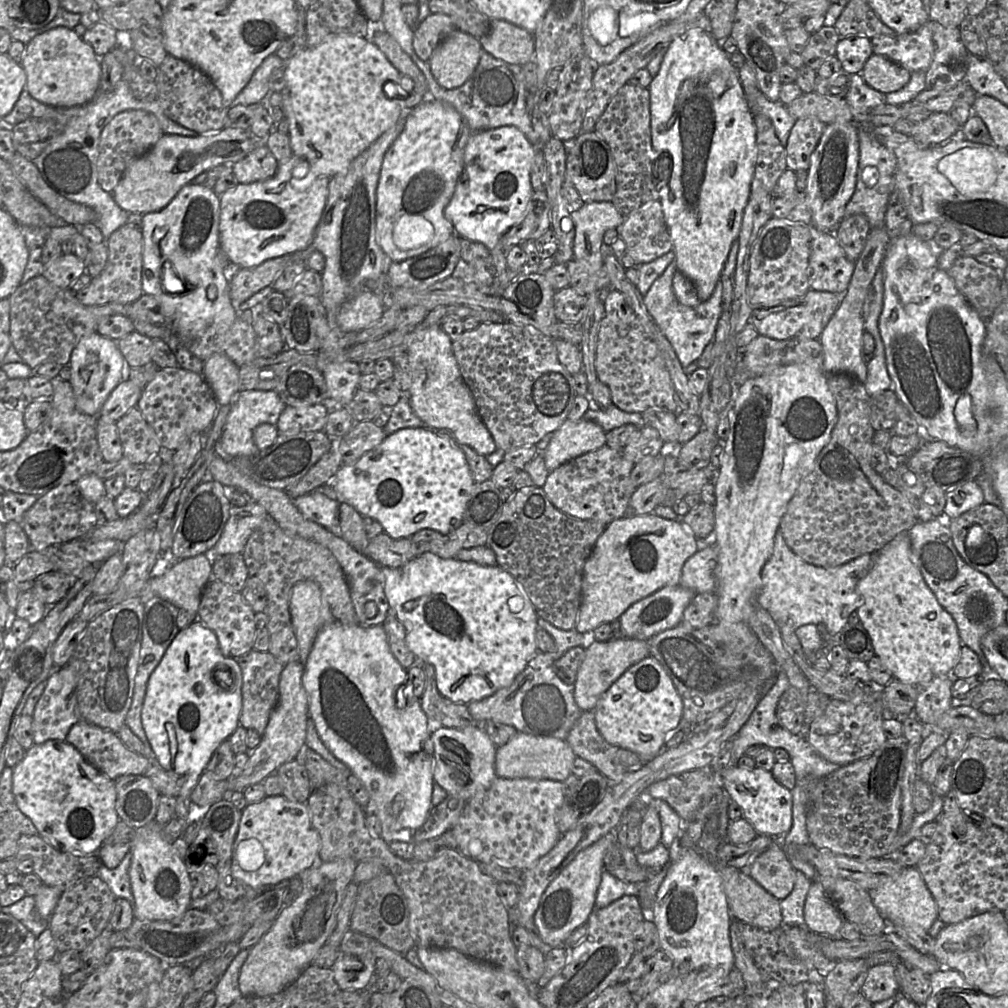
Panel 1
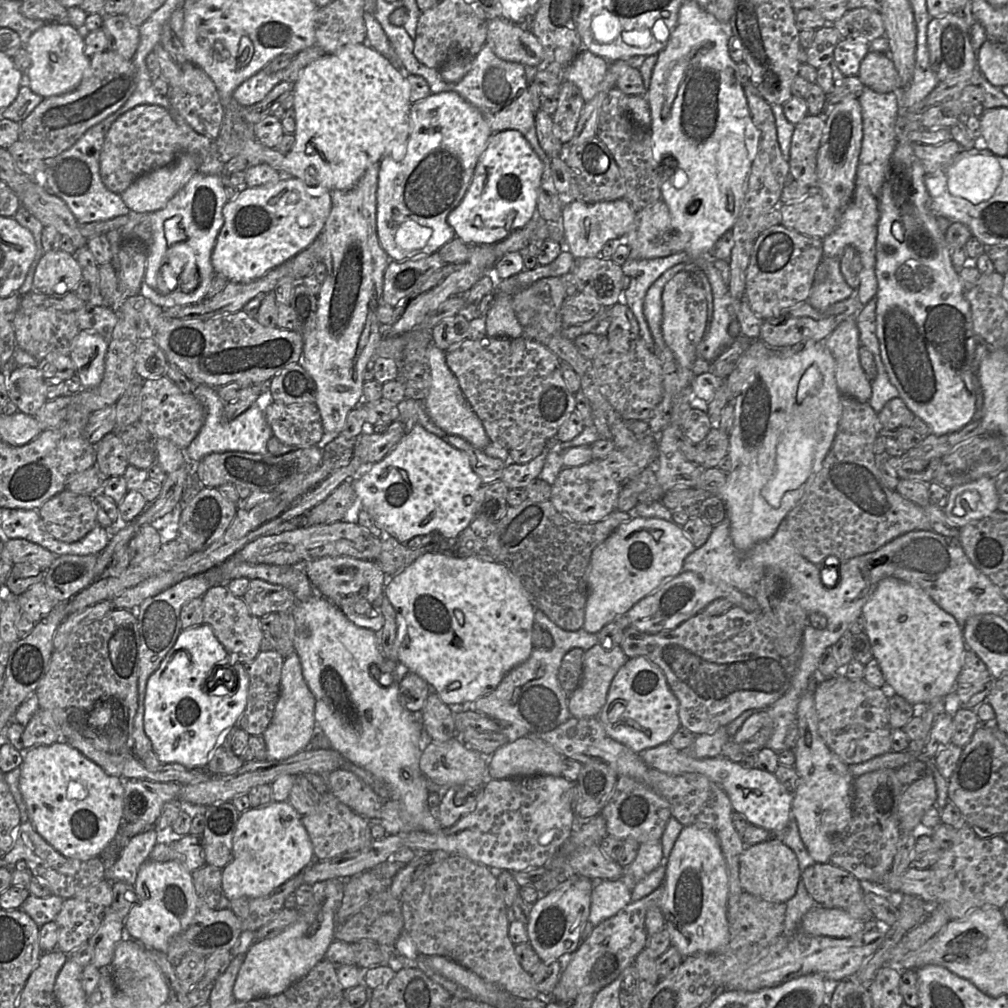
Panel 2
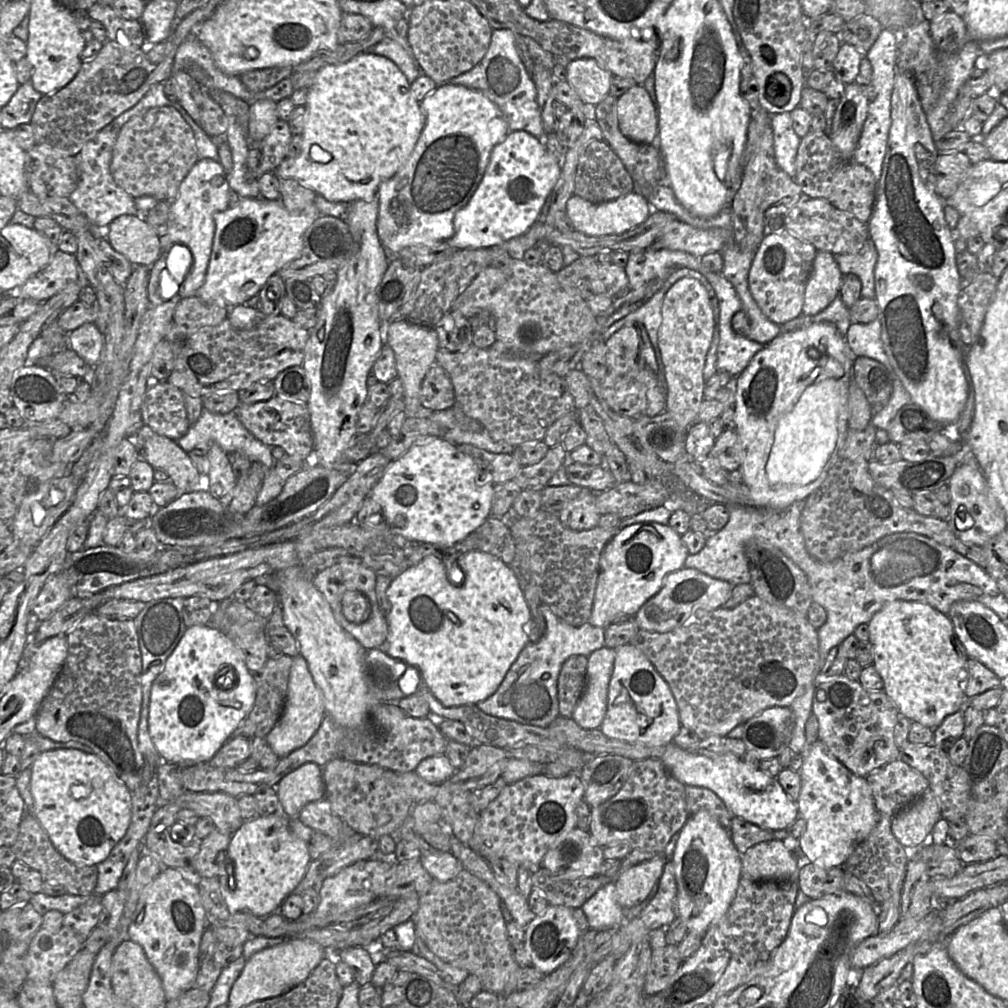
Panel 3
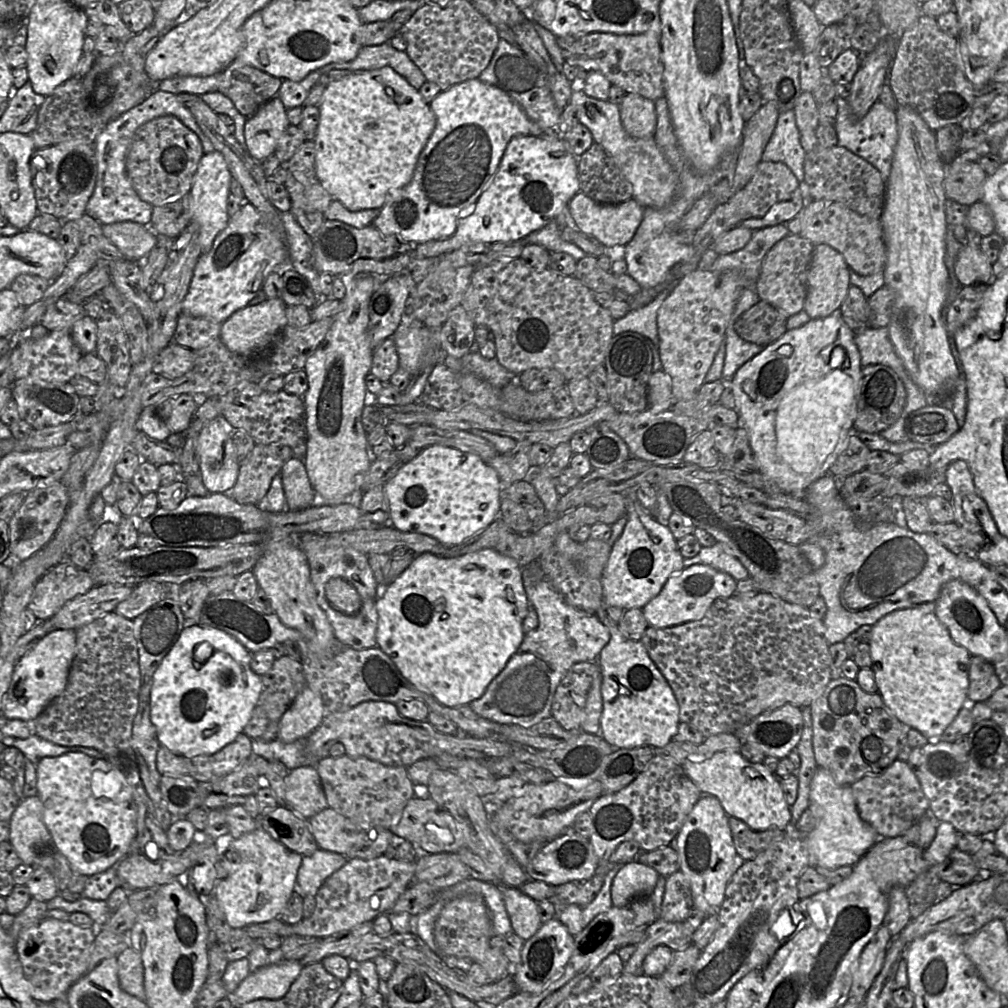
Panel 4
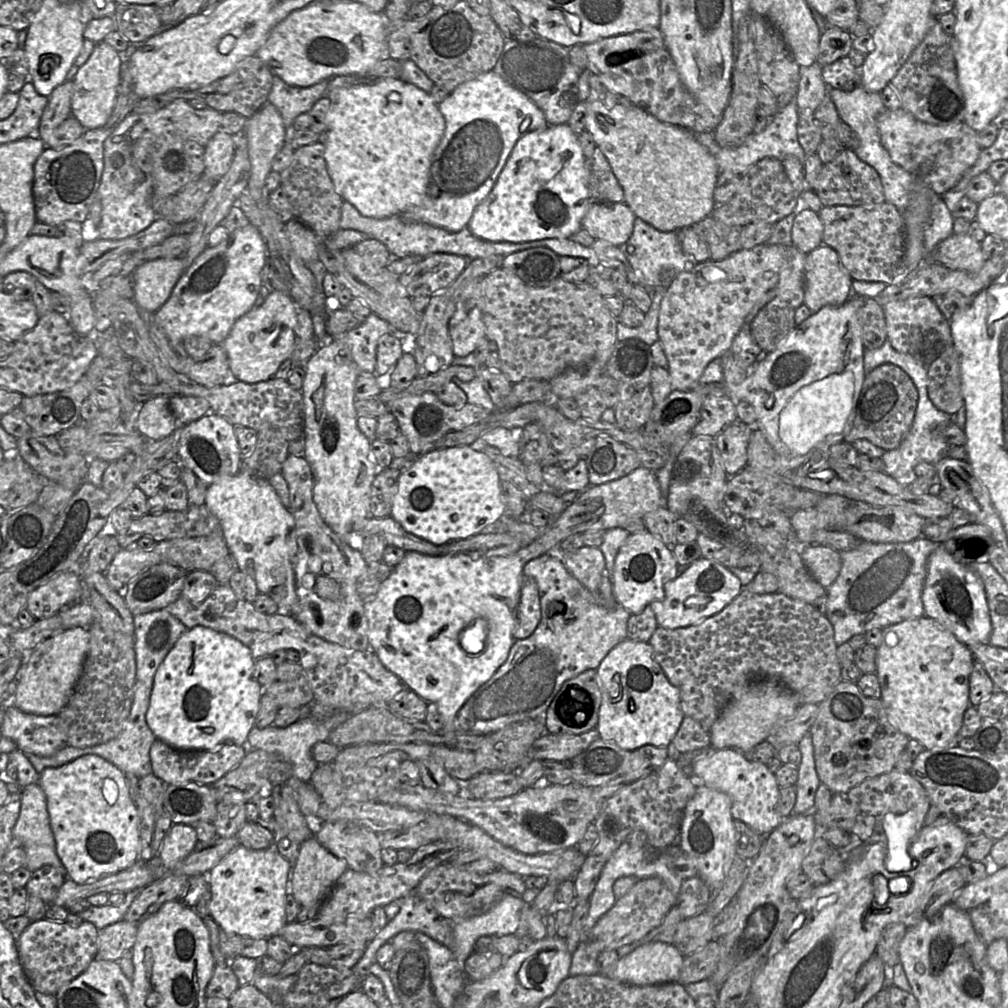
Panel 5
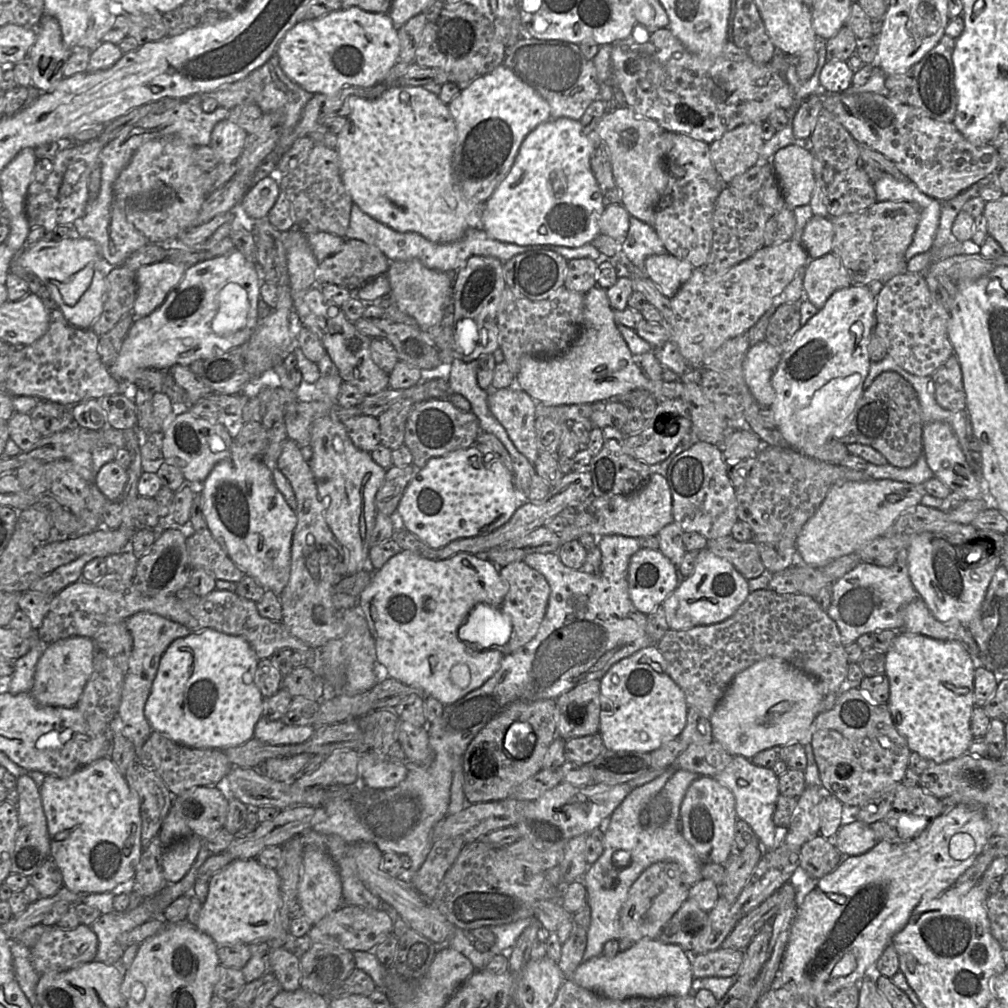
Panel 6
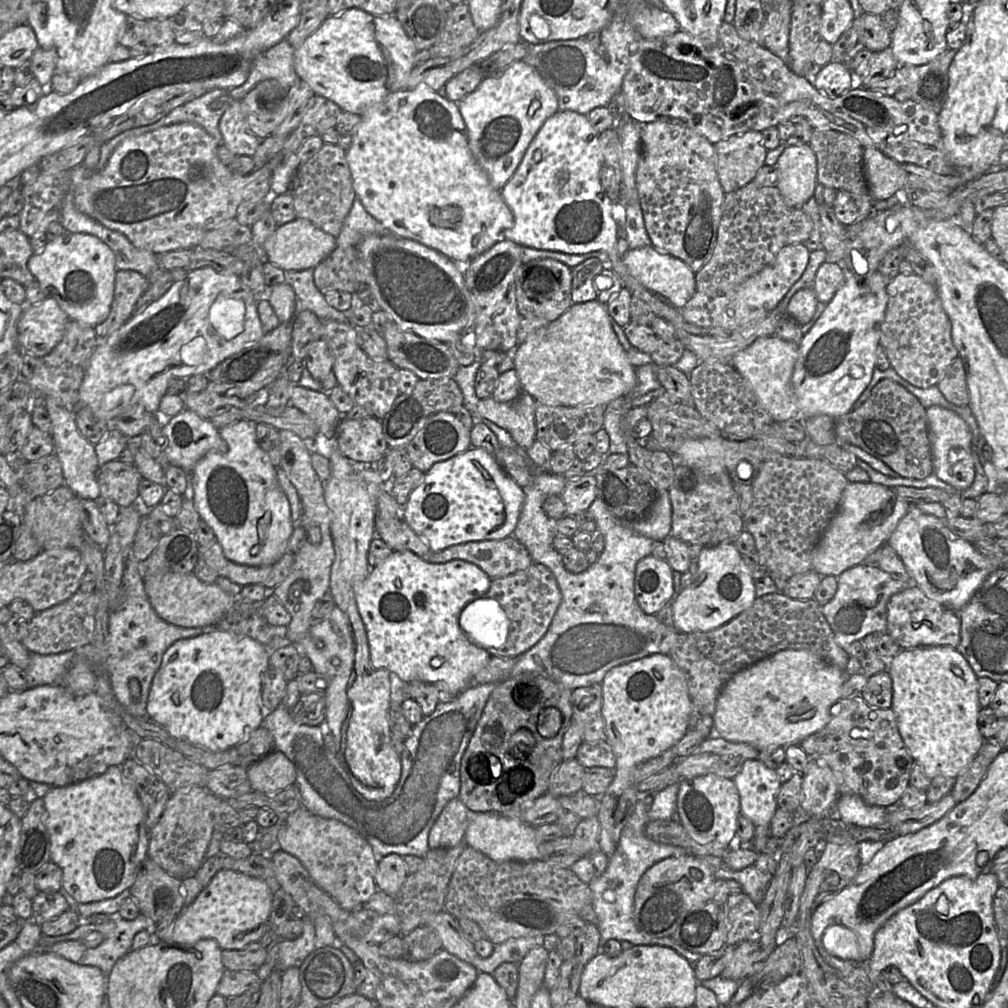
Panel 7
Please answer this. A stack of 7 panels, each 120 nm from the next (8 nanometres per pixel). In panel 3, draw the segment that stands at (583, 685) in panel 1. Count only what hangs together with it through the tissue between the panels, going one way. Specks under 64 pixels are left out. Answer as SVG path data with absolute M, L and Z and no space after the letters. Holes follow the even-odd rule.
M602 647L588 656L586 686L571 718L582 728L599 728L607 710L615 649Z

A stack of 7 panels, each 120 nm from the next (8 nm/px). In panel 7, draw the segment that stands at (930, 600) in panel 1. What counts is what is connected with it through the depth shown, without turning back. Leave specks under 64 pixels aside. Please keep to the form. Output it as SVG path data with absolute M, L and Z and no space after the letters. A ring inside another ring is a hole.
M919 646L901 649L888 662L892 678L892 706L897 717L899 733L912 758L932 780L937 776L956 779L979 754L985 741L978 727L981 710L978 699L978 677L965 657L950 646Z

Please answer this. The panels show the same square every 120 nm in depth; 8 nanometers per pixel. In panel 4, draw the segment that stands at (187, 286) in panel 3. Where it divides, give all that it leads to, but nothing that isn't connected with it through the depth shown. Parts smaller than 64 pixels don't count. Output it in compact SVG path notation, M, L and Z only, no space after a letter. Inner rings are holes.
M217 150L205 153L195 172L192 187L188 193L192 222L199 227L199 242L201 255L207 253L214 240L229 222L227 212L231 172L224 156Z

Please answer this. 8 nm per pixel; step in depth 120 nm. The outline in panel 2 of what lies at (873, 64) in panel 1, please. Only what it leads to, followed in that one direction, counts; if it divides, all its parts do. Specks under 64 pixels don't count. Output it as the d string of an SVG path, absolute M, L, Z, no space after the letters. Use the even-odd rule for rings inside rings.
M869 51L860 64L857 77L877 93L898 92L901 88L898 72L889 54Z

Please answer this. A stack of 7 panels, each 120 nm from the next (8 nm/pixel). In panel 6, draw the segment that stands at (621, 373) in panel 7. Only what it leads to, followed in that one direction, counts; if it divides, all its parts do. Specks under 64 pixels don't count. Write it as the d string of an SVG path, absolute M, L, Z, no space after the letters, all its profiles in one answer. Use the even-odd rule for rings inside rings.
M597 286L590 289L585 294L583 327L576 341L565 352L555 357L523 356L520 360L519 372L516 375L517 386L527 392L536 402L545 405L593 404L636 389L647 390L658 399L681 397L684 390L684 383L681 381L682 376L679 379L665 382L651 380L643 374L637 365L637 357L631 353L617 329L613 311L606 290Z

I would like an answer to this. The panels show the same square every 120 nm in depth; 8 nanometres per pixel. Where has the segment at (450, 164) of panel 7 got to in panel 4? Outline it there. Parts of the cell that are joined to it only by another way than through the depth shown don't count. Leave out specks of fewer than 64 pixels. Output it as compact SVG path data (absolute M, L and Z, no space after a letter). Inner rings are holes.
M388 66L375 70L351 71L330 82L324 91L319 110L320 121L312 140L316 146L317 176L333 200L341 202L350 211L380 210L392 190L409 183L419 154L436 124L434 113L419 91Z

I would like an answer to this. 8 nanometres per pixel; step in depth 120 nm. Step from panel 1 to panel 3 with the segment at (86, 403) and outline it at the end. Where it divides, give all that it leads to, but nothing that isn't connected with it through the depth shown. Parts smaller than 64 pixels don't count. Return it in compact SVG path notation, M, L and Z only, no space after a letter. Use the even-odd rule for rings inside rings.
M85 323L69 333L69 348L88 365L96 367L101 358L104 336L94 323Z

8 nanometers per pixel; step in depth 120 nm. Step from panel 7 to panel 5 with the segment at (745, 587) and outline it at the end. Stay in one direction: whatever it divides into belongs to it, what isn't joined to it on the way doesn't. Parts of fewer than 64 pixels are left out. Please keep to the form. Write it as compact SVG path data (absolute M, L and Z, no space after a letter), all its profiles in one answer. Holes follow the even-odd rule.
M700 557L675 579L664 586L664 597L649 604L659 627L688 627L719 613L741 592L740 580L727 567L713 559Z

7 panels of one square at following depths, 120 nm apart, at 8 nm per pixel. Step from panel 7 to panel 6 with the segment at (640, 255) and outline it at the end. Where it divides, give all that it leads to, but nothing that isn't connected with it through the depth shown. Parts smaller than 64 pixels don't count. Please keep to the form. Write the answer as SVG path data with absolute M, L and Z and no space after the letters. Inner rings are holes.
M670 253L648 256L644 263L645 274L668 299L690 278L693 269L691 264Z

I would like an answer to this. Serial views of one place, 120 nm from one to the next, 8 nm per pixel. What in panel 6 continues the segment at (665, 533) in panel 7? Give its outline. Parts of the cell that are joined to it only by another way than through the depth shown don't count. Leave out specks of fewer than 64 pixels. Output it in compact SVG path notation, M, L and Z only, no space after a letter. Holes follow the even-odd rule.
M652 473L646 484L629 495L595 497L591 494L576 509L577 515L573 522L560 533L556 533L562 544L578 540L586 533L594 536L623 535L634 538L656 536L663 527L674 521L670 488L666 478L658 473Z

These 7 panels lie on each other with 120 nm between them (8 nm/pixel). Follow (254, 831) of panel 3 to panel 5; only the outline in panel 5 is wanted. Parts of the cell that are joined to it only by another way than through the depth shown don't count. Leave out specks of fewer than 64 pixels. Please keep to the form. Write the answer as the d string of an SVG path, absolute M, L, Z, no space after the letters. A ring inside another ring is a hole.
M274 845L263 850L238 846L209 871L209 915L227 933L255 939L279 936L287 924L285 899L292 868Z

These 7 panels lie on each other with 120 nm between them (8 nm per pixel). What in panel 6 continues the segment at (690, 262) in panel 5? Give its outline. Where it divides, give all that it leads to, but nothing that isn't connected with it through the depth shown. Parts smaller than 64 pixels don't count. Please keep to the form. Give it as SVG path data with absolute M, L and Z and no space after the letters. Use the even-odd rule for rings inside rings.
M630 216L629 230L621 244L622 257L644 271L645 259L648 256L664 253L667 253L667 250L653 227Z

